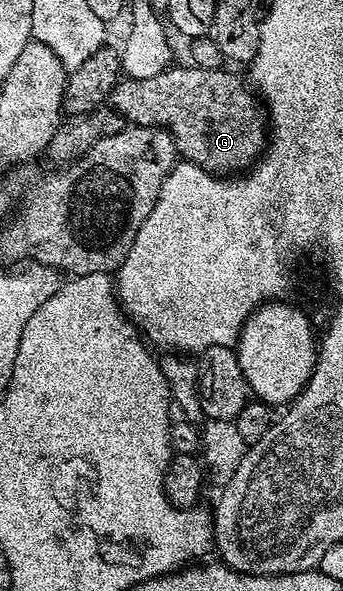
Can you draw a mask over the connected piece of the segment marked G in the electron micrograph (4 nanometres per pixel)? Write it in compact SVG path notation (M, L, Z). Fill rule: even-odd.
M169 66L154 74L154 78L145 80L121 79L110 95L113 110L125 116L129 125L165 129L174 138L177 153L189 164L207 168L213 174L236 174L247 169L266 147L266 112L257 93L224 68L202 70L195 66L176 67Z

